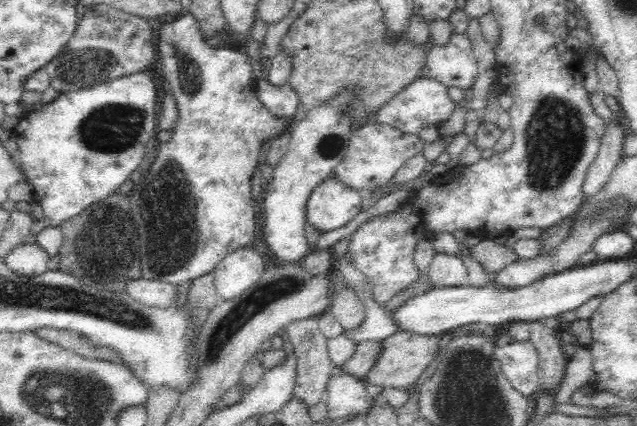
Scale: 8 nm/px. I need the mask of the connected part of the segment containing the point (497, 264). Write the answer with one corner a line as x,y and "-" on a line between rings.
483,239
466,250
466,253
475,257
485,269
485,273
495,275
503,266
517,260
518,255
514,250
509,250
504,245
492,239

